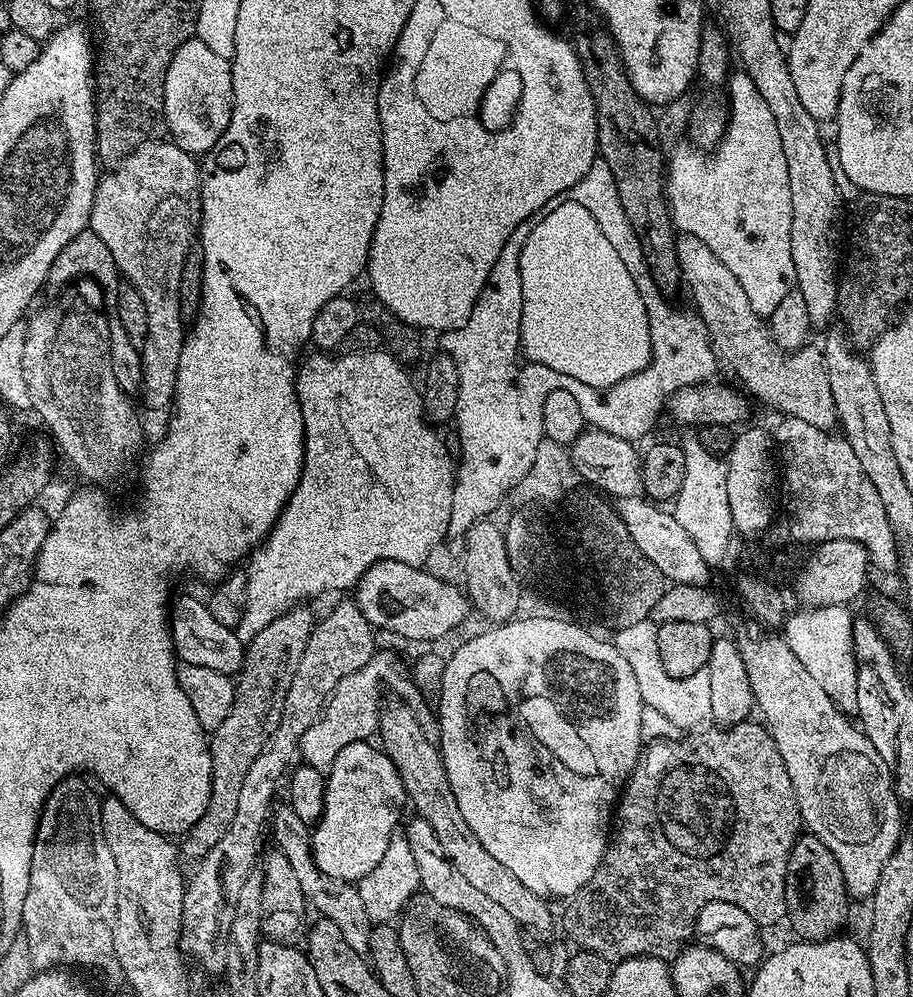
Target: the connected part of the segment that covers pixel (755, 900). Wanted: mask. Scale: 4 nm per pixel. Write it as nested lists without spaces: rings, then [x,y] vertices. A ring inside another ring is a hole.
[[[745,722],[728,727],[708,726],[712,728],[705,727],[703,730],[693,731],[679,740],[658,740],[647,745],[632,775],[628,777],[628,783],[621,791],[614,809],[614,831],[608,841],[608,849],[604,851],[602,862],[598,862],[598,870],[594,870],[594,878],[590,878],[590,882],[586,882],[582,890],[574,893],[565,903],[568,905],[562,909],[566,920],[566,934],[575,937],[575,944],[583,948],[583,951],[593,952],[613,962],[629,960],[635,956],[657,956],[660,960],[671,962],[682,951],[681,945],[688,942],[683,940],[693,939],[698,910],[711,900],[742,906],[742,910],[746,910],[746,914],[750,914],[750,918],[754,918],[754,922],[761,926],[776,924],[787,917],[786,874],[790,850],[802,834],[800,807],[796,801],[792,779],[786,770],[786,762],[782,754],[778,754],[774,738],[763,723],[752,723]]]

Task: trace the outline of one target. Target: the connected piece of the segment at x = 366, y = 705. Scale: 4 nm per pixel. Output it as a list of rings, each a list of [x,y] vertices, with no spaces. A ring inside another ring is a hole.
[[[380,650],[361,672],[350,674],[346,678],[342,678],[342,682],[338,682],[319,722],[310,726],[306,730],[306,734],[302,734],[299,755],[302,757],[303,763],[314,766],[319,772],[327,773],[328,769],[332,767],[334,758],[338,758],[338,750],[342,750],[342,746],[350,746],[350,742],[368,740],[371,732],[373,735],[380,726],[382,704],[379,704],[379,700],[380,687],[383,684],[388,688],[393,688],[400,695],[397,697],[415,711],[420,725],[428,726],[431,720],[433,723],[433,709],[424,704],[419,690],[415,688],[409,665],[407,663],[404,665],[394,653]]]

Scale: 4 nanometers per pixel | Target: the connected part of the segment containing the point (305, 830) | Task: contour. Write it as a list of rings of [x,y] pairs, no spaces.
[[[285,804],[280,808],[278,806],[271,813],[268,830],[272,832],[277,851],[281,852],[293,867],[294,874],[297,875],[298,882],[301,883],[305,901],[311,907],[313,905],[320,912],[318,914],[321,917],[334,921],[342,933],[342,938],[353,947],[356,953],[365,955],[369,948],[369,936],[374,926],[369,915],[366,914],[359,887],[351,881],[330,878],[329,875],[322,874],[318,870],[312,858],[310,826],[298,816],[296,809],[291,805]]]

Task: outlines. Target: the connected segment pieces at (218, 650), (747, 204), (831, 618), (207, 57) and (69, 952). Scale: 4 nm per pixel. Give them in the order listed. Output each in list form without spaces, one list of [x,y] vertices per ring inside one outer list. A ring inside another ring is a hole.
[[[184,596],[177,604],[175,601],[170,608],[170,631],[179,663],[207,666],[210,670],[218,670],[218,674],[231,677],[235,677],[243,669],[245,641],[238,638],[235,628],[227,628],[222,626],[222,622],[216,621],[203,599],[195,600],[192,596]]]
[[[733,71],[726,81],[727,88],[728,100],[726,99],[726,104],[730,111],[726,116],[726,131],[723,140],[719,142],[715,150],[709,152],[689,146],[687,143],[676,147],[672,152],[670,150],[665,171],[665,195],[668,198],[669,212],[677,233],[693,236],[706,242],[706,246],[710,246],[711,251],[716,248],[714,255],[720,252],[718,256],[724,256],[724,260],[728,260],[726,270],[730,270],[730,274],[734,274],[734,278],[738,278],[738,282],[742,282],[742,288],[746,290],[746,298],[750,298],[750,304],[756,308],[759,314],[768,316],[771,315],[774,306],[778,306],[778,302],[782,302],[782,298],[786,298],[786,294],[793,291],[796,282],[794,258],[790,258],[790,221],[793,217],[793,207],[790,201],[790,180],[786,167],[786,154],[782,154],[782,138],[778,138],[778,126],[774,126],[774,114],[770,114],[770,106],[766,104],[762,94],[758,94],[758,86],[754,86],[754,82],[750,82],[747,72]]]
[[[835,604],[834,606],[822,606],[821,608],[809,608],[807,610],[799,610],[800,612],[794,613],[794,611],[787,617],[783,623],[782,635],[786,643],[790,646],[790,650],[794,650],[795,656],[798,658],[798,662],[802,662],[802,666],[806,666],[806,670],[816,679],[818,686],[822,686],[822,690],[826,690],[826,694],[831,700],[834,701],[841,712],[845,714],[855,713],[856,710],[856,655],[852,649],[852,621],[854,619],[853,613],[848,613],[849,609],[842,604]]]
[[[188,40],[174,54],[164,83],[164,123],[171,139],[184,152],[200,158],[222,138],[232,113],[232,66],[222,54],[214,54],[206,42]]]
[[[74,775],[58,782],[40,812],[30,862],[31,903],[22,906],[22,939],[30,946],[33,969],[71,966],[119,977],[120,963],[114,954],[112,929],[118,866],[114,866],[114,854],[110,854],[102,834],[101,797],[95,796],[84,780],[87,779]]]

